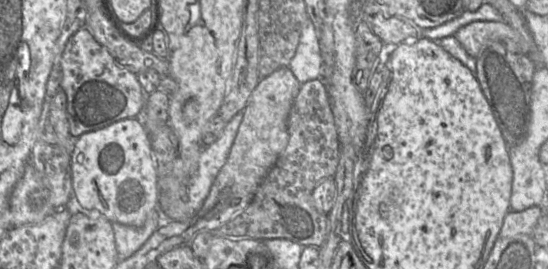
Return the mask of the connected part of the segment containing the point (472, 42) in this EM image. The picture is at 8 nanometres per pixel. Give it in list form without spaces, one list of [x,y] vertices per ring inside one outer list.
[[[474,21],[461,27],[454,37],[474,58],[487,43],[494,41],[504,43],[514,53],[522,53],[520,35],[505,21]]]

